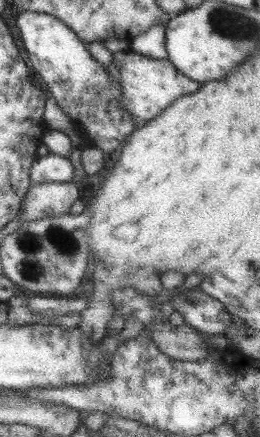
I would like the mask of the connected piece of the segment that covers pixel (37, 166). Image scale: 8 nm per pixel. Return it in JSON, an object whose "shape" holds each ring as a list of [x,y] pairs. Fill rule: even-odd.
{"shape":[[[48,153],[32,163],[29,179],[32,185],[44,182],[72,182],[74,166],[65,156]]]}

